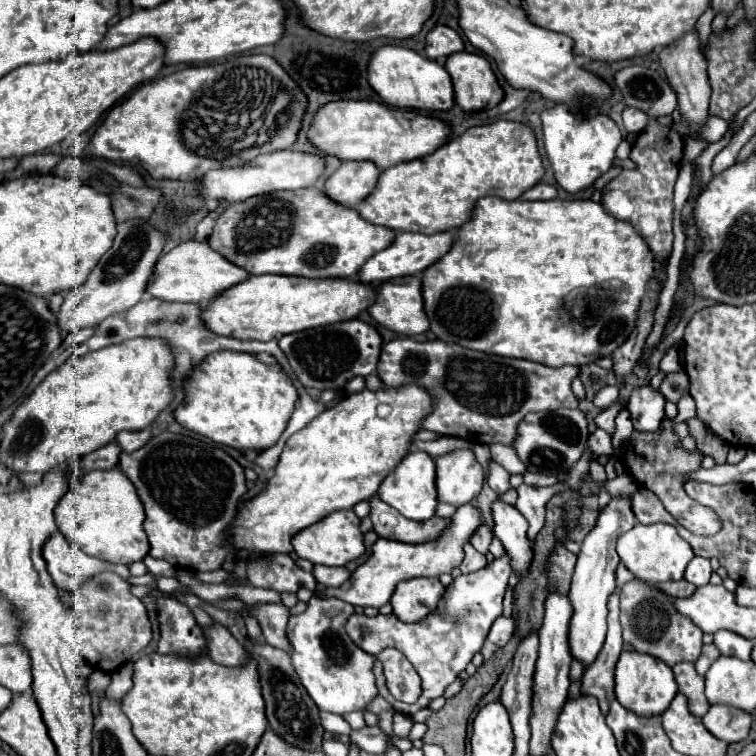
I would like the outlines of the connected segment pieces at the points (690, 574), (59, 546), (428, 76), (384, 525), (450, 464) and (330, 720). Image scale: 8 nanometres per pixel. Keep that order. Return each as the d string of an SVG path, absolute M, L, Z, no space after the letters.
M694 556L692 562L688 564L686 568L686 574L684 578L696 586L704 586L708 584L710 580L710 574L712 574L712 568L710 568L710 560L706 558L700 558L700 556Z
M60 532L50 536L50 542L46 542L42 548L42 556L48 564L54 584L64 592L76 592L84 582L102 572L118 572L122 578L130 576L128 566L88 556L72 542L66 542L64 534Z
M402 46L378 48L370 58L368 82L388 106L428 110L428 112L448 112L454 106L452 78L446 72L444 64L438 60L422 58L410 48Z
M378 496L372 498L372 512L370 518L374 522L374 530L382 538L406 542L406 544L422 544L432 542L442 536L442 530L450 524L450 518L434 516L426 522L414 522L404 518L398 510L382 502Z
M452 450L436 458L436 484L440 502L462 506L480 494L484 468L472 450Z
M320 712L320 718L322 718L324 730L328 730L328 732L334 732L334 734L350 734L352 732L352 728L348 726L348 722L342 716L338 716L338 714Z

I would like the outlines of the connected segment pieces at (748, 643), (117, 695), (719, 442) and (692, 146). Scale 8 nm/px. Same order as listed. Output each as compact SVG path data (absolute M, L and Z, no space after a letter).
M718 630L718 634L714 634L714 644L724 656L738 656L742 660L750 660L750 652L754 646L752 640L746 640L728 630Z
M126 662L116 672L112 672L112 682L106 688L106 694L108 698L122 700L122 694L126 694L130 686L132 686L132 662Z
M696 418L686 420L686 424L688 424L690 436L696 438L696 446L698 446L706 456L712 456L716 464L724 464L724 462L726 462L726 454L728 454L728 444L726 444L722 438L714 436L714 434L706 428L706 424L700 422L700 420L696 420Z
M688 138L684 142L684 158L686 160L694 160L694 158L698 158L704 152L704 148L708 148L708 142L698 142L698 140Z

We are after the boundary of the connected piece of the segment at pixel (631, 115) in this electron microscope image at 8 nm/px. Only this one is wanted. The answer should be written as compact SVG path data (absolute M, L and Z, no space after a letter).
M624 108L622 122L624 122L626 132L634 134L634 132L640 132L648 124L648 116L638 108Z

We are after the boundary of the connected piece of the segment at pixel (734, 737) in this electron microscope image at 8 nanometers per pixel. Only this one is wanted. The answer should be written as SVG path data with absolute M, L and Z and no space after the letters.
M710 706L702 722L708 728L708 732L712 732L716 738L728 744L748 738L750 732L750 714L734 706Z

